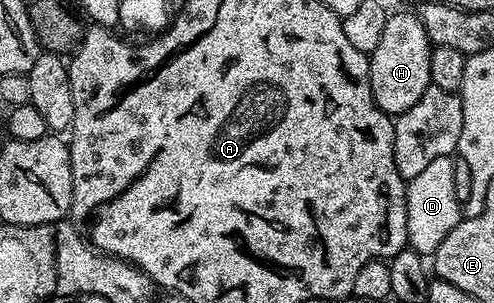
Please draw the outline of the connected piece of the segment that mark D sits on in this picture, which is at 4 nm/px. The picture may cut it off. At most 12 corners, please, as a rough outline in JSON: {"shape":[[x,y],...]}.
{"shape":[[452,156],[408,178],[407,231],[431,255],[463,220]]}

